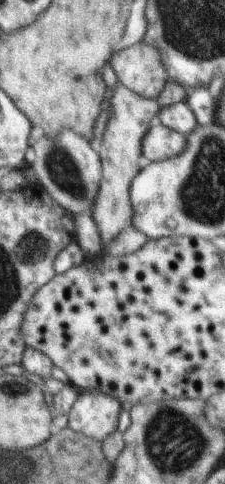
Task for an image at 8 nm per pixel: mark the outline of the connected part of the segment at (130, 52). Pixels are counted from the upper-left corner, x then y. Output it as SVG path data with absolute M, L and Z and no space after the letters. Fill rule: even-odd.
M143 40L128 49L121 49L115 55L113 68L119 73L123 85L131 87L147 98L160 99L169 84L170 70L159 47Z

